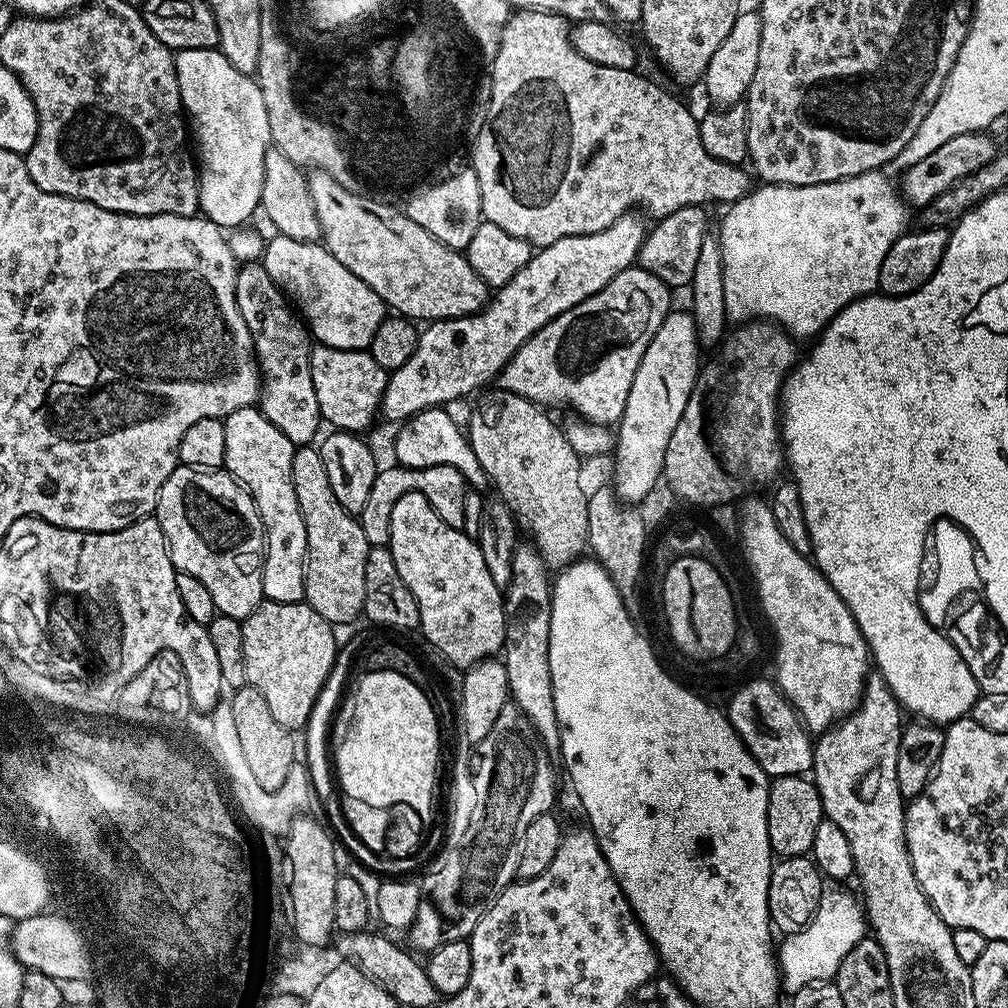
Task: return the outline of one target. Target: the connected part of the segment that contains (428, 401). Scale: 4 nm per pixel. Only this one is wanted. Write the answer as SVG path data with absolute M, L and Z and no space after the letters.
M630 211L618 218L618 222L606 226L606 230L558 238L558 242L533 251L529 261L505 285L495 289L494 295L479 312L453 320L431 321L421 331L414 354L410 354L403 366L398 366L390 373L384 397L380 400L382 416L388 420L403 422L426 411L427 408L448 406L451 400L460 400L471 392L479 393L488 386L483 384L488 384L491 380L493 383L514 358L517 350L538 330L542 330L542 326L558 318L558 314L578 306L578 302L598 294L618 274L637 263L646 235L646 223L644 224L643 219L645 220L643 215Z

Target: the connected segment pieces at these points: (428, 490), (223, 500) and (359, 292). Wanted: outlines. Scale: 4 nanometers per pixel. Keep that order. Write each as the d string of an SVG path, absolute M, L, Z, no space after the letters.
M430 466L429 468L392 468L381 467L374 478L374 486L370 486L370 494L366 497L366 506L358 514L362 534L366 534L366 542L374 548L387 545L390 538L390 514L394 510L394 502L407 492L422 494L430 502L430 506L450 526L463 529L466 518L466 498L470 491L467 480L454 466Z
M178 466L166 478L156 499L154 513L168 543L168 553L177 572L194 574L210 590L214 606L221 616L243 622L264 600L264 523L254 506L254 498L240 481L224 468L186 468Z
M278 235L266 244L262 260L266 274L294 301L313 341L342 350L364 350L371 345L386 315L384 300L362 278L350 274L323 243Z

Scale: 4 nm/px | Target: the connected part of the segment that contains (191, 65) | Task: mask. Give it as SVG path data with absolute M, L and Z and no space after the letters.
M181 48L175 57L180 107L190 125L190 136L198 157L200 212L222 229L241 227L249 221L254 208L260 204L266 150L272 144L270 118L266 118L262 90L251 75L239 73L216 48Z

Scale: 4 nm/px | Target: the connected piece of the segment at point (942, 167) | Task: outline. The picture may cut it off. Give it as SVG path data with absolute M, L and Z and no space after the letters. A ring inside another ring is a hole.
M987 131L971 132L970 134L958 134L958 138L950 138L934 154L926 154L922 162L914 162L914 166L903 169L902 175L898 180L898 191L905 201L913 209L927 209L939 196L946 194L950 186L954 186L966 174L974 174L974 170L982 170L990 161L995 160L998 155L996 140ZM916 207L916 208L915 208Z

